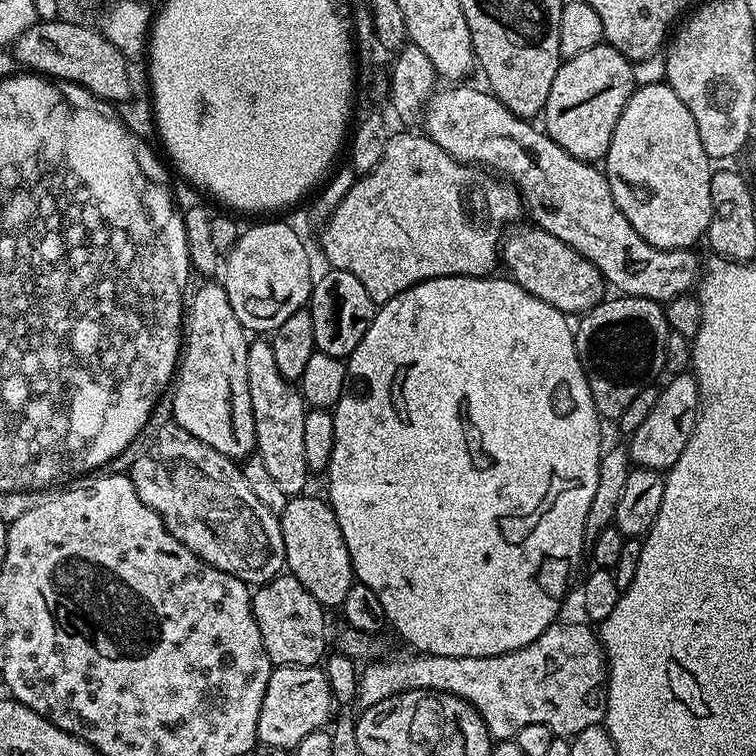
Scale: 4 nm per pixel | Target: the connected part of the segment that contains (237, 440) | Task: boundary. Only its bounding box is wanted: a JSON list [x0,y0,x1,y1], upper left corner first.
[172,278,256,462]

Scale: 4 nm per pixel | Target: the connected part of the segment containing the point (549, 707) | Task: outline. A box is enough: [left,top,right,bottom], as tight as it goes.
[358,623,608,741]

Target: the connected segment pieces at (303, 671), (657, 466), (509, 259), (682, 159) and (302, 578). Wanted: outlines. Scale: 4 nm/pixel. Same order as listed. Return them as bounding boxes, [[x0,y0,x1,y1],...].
[[256,667,333,749],[626,374,700,472],[502,223,605,314],[602,82,714,250],[278,494,354,610]]

